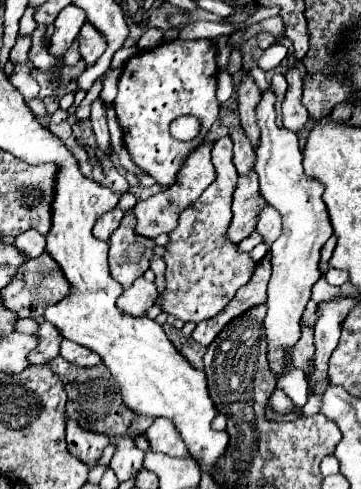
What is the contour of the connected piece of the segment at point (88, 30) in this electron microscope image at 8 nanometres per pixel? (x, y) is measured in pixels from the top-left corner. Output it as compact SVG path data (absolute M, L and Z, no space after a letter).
M86 22L80 30L80 56L86 64L86 68L96 64L96 60L102 56L104 50L106 50L104 36L100 36L96 32L96 28L92 28L92 24Z

